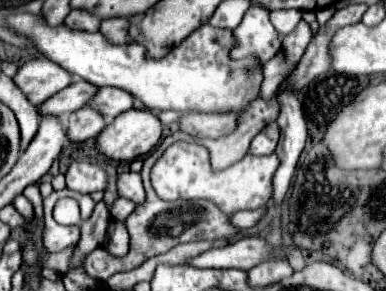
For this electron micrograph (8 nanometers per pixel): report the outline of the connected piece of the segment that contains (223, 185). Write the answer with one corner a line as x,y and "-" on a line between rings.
178,141
178,143
170,145
164,151
164,155
156,161
156,165
152,167
150,179
158,197
165,201
203,199
218,205
218,209
222,209
222,213
232,217
238,211
256,211
268,203
268,199
272,197
270,181
272,181
276,167
278,167
278,157
272,153
266,157
246,155
244,159
230,165
228,169
214,171
210,165
210,153
206,147
202,147
198,143

